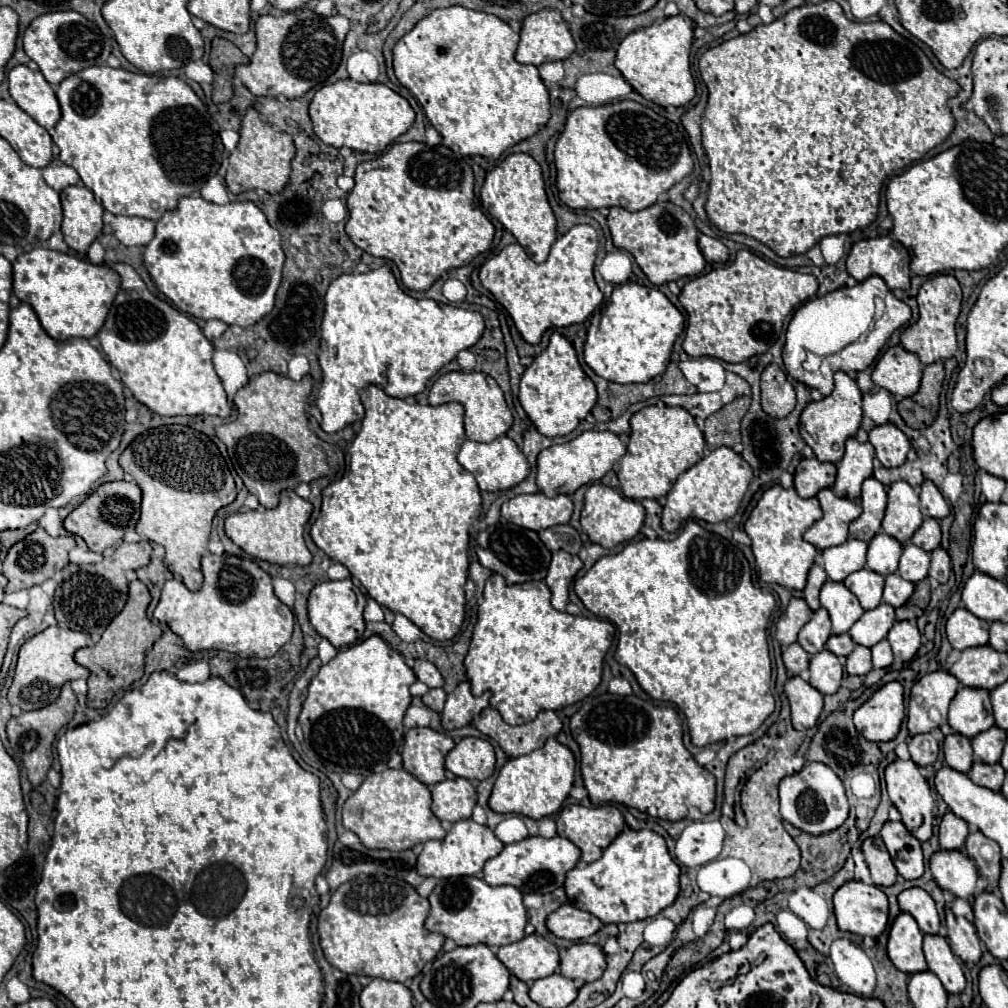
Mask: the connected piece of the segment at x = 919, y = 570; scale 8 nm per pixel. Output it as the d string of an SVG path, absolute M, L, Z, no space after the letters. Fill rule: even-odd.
M913 543L903 547L903 555L899 559L899 575L911 583L919 583L929 573L929 553Z

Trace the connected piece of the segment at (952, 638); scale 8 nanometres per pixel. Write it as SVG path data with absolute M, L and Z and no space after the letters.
M957 607L947 619L947 639L953 649L967 649L989 643L989 623L975 617L965 607Z

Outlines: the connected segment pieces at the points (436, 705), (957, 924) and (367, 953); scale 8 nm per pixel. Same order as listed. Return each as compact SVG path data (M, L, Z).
M429 689L429 693L425 693L421 699L423 699L423 703L425 703L429 709L441 713L441 711L443 711L443 705L445 705L445 697L447 697L447 695L445 695L443 689Z
M945 905L945 915L947 915L947 937L949 945L955 955L959 955L963 961L979 961L981 957L981 947L979 947L979 937L975 931L975 925L967 921L965 917L957 917L951 913L951 905Z
M357 877L333 891L331 901L319 913L317 933L325 959L343 973L407 981L433 961L445 941L443 935L423 927L429 901L411 885L393 877Z

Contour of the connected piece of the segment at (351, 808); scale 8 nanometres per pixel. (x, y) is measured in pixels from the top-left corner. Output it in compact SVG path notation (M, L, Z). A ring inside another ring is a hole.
M385 769L365 777L361 787L349 795L343 805L343 827L353 831L367 849L387 849L387 851L405 851L417 843L427 843L431 839L443 839L445 829L439 819L431 813L431 791L427 785L417 781L405 769Z

